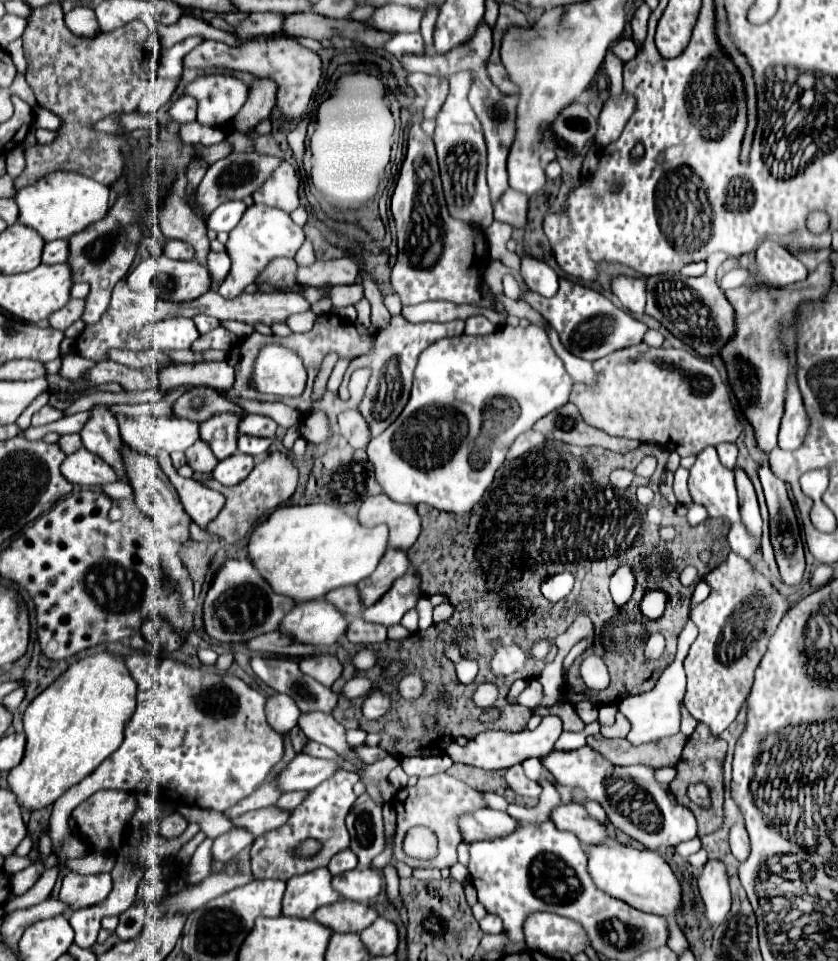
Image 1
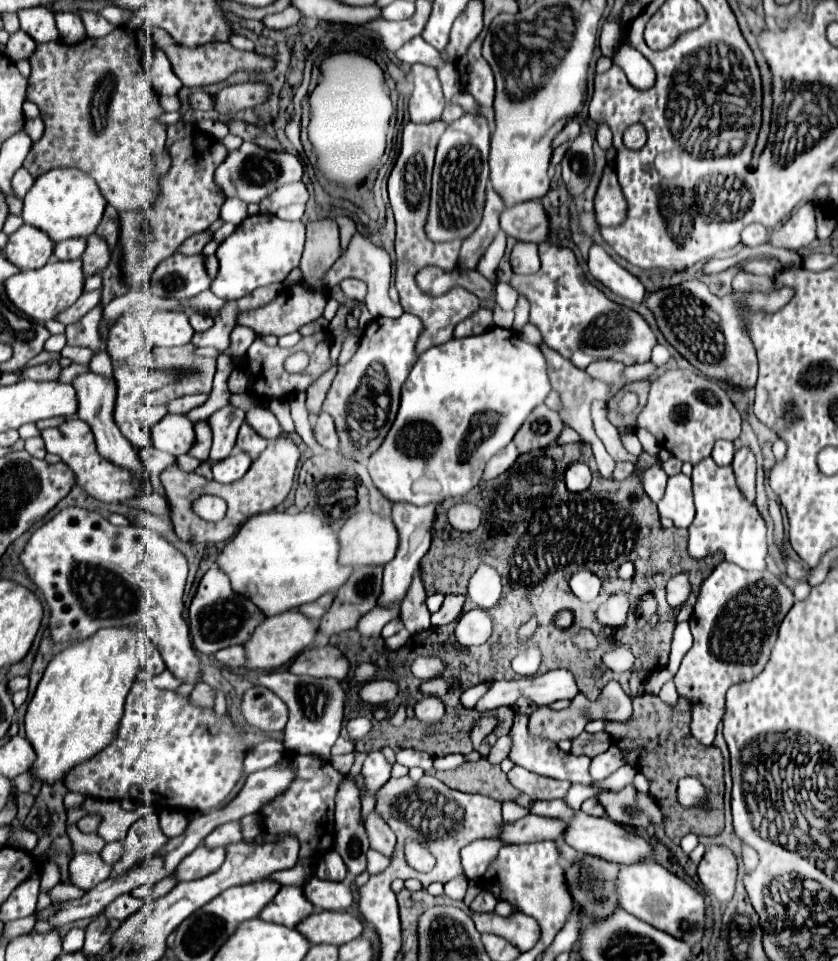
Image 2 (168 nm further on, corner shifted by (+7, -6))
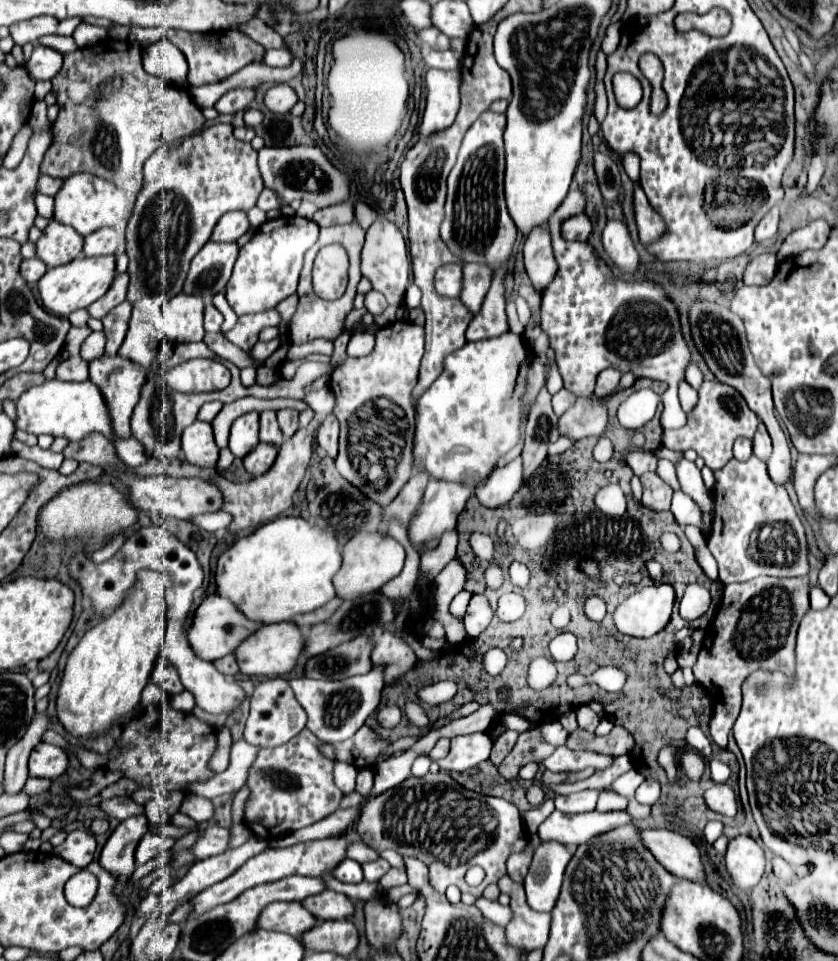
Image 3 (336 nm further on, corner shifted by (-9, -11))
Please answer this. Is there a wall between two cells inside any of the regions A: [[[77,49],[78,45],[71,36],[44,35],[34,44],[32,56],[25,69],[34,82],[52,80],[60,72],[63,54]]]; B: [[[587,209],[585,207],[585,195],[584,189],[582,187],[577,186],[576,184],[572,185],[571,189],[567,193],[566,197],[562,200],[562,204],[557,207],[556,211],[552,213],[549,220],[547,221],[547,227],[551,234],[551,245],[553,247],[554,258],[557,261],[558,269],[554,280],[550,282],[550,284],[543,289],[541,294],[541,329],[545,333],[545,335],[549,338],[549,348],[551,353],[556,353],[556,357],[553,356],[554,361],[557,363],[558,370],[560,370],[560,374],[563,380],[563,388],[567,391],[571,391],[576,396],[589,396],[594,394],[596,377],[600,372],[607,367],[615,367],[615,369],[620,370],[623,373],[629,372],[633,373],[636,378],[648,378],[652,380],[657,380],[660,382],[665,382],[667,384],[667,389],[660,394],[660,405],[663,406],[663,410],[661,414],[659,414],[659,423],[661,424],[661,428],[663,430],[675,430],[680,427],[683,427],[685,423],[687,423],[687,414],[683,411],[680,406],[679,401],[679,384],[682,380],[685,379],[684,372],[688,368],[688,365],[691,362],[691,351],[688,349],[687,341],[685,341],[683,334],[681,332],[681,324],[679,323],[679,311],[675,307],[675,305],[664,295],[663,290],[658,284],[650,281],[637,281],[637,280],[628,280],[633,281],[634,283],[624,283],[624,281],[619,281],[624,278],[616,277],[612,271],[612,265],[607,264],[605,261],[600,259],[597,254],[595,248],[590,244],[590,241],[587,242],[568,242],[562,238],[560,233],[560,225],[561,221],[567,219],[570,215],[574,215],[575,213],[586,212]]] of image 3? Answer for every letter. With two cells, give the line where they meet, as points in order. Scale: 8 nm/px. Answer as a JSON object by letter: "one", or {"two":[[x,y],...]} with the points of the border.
{"A":{"two":[[36,43],[54,48],[62,54]]},"B":"one"}

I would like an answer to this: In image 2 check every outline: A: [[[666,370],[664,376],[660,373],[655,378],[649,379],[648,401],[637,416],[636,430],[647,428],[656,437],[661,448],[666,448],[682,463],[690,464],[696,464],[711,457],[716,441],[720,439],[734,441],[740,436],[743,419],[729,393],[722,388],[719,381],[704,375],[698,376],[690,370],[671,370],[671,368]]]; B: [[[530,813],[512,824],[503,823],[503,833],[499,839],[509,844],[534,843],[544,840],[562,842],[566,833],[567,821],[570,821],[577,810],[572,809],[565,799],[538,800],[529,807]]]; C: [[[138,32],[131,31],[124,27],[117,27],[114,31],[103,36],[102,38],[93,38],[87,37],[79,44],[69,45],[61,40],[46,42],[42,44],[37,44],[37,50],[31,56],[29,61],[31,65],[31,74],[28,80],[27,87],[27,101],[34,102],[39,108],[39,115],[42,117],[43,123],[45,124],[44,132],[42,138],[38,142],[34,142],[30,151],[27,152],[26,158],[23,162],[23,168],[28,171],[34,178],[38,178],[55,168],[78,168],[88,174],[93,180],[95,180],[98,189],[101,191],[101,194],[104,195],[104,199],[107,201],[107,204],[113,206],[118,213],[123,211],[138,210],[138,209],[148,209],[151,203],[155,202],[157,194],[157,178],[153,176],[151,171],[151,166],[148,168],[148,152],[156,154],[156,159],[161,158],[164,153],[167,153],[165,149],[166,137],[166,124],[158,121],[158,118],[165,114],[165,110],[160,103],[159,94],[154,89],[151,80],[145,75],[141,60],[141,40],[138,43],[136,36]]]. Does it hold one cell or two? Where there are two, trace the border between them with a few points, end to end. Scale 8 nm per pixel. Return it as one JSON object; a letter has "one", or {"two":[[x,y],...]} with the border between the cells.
{"A":"one","B":{"two":[[530,813],[557,817],[566,821]]},"C":"one"}

